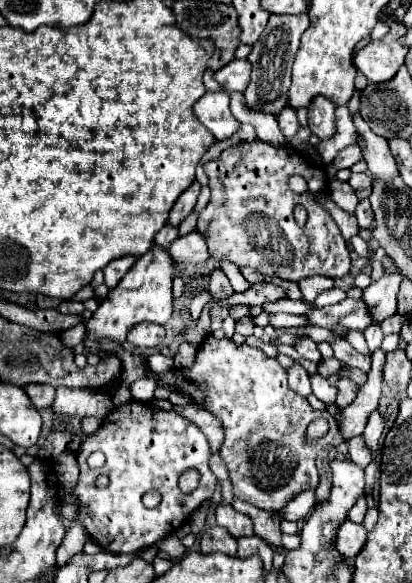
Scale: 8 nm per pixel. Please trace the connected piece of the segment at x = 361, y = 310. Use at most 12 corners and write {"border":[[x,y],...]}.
{"border":[[345,298],[307,312],[309,324],[361,330],[373,324],[369,306]]}

